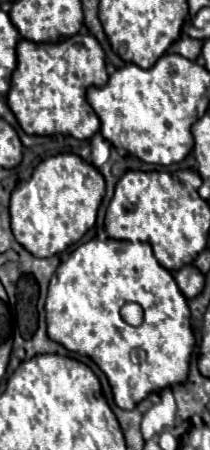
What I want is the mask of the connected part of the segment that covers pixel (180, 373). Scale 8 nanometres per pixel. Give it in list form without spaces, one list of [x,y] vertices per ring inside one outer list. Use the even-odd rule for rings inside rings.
[[[92,239],[76,247],[66,261],[60,263],[48,287],[45,302],[47,334],[68,351],[88,355],[108,377],[114,401],[122,409],[132,409],[148,393],[172,387],[186,381],[188,363],[194,349],[194,335],[190,329],[190,309],[186,297],[178,289],[174,271],[166,271],[154,257],[148,243],[130,243],[116,239]],[[124,303],[138,303],[144,309],[144,321],[138,327],[128,325],[120,317]]]

